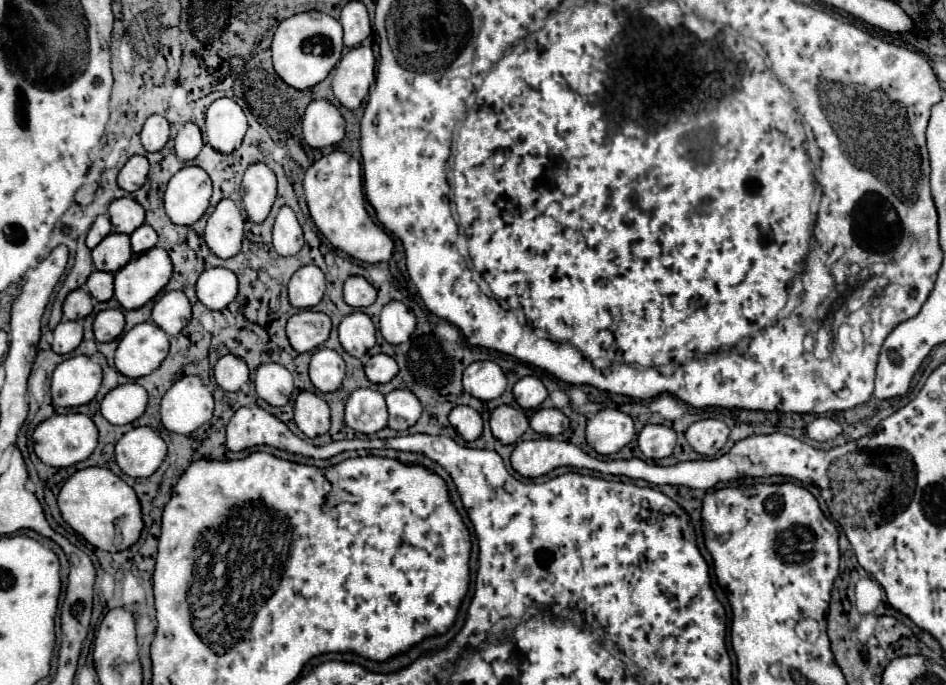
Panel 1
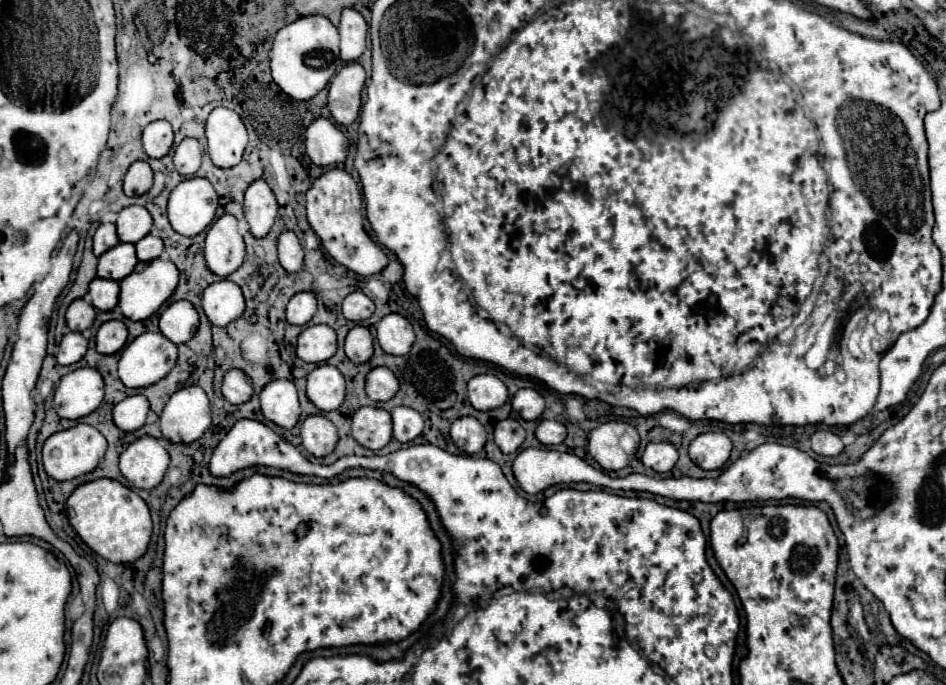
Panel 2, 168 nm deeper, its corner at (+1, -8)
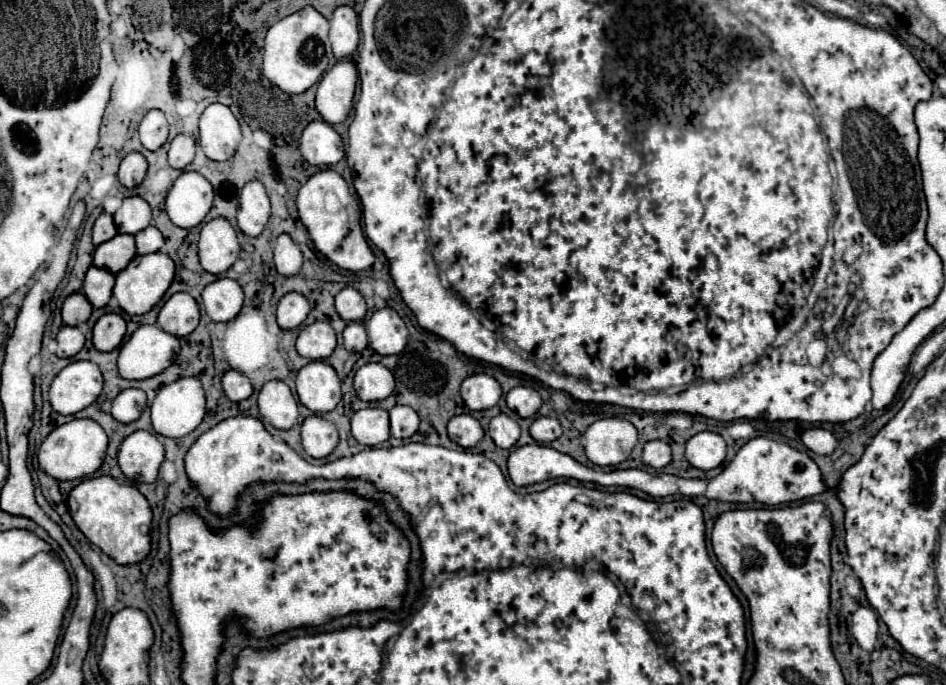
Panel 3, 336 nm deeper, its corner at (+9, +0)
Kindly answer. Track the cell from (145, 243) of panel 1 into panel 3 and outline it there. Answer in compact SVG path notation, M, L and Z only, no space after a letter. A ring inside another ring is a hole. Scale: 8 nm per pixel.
M147 226L145 230L135 234L135 244L137 244L137 254L151 254L151 252L159 252L165 240L155 226Z

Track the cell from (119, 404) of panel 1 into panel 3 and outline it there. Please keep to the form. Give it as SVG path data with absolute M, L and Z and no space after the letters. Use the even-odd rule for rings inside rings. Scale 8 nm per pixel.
M127 388L123 390L115 400L113 400L113 408L111 408L111 414L115 420L127 424L127 422L133 422L141 416L141 412L145 410L145 392L139 390L139 388Z

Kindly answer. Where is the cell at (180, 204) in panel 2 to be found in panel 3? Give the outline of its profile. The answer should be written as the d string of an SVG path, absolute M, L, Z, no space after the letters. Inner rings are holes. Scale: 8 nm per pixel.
M183 172L167 192L165 210L179 228L193 228L203 222L213 204L213 186L197 172Z

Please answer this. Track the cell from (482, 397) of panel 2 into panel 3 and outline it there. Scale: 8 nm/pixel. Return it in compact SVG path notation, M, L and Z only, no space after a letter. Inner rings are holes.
M473 374L461 384L461 398L469 410L485 410L499 402L501 384L489 374Z

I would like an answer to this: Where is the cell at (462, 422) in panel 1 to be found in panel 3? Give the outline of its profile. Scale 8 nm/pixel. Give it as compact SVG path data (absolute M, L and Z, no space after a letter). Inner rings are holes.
M471 414L453 416L447 424L447 432L449 438L463 448L473 448L483 438L483 428L479 420L475 420Z

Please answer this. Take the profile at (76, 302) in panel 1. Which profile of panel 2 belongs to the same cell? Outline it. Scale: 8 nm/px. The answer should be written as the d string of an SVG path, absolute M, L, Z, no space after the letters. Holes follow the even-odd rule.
M79 298L77 302L71 302L71 306L67 308L67 326L75 332L83 332L85 328L89 328L95 320L95 308L85 302L83 298Z

